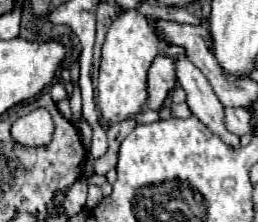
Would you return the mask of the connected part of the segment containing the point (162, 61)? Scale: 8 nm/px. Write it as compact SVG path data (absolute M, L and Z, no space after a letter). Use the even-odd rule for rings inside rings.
M158 53L158 57L154 59L148 71L148 105L146 107L160 111L166 95L174 89L174 85L176 85L174 59Z

